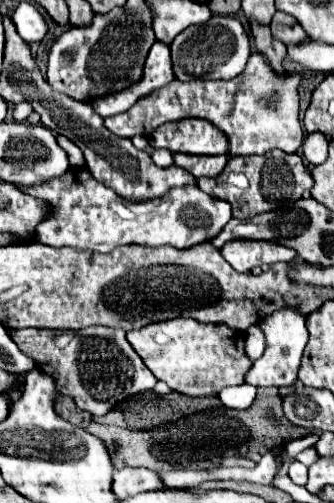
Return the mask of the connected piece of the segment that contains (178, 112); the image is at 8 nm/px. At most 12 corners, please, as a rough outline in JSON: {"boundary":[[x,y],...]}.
{"boundary":[[259,53],[229,81],[173,79],[105,119],[117,137],[151,137],[201,117],[229,155],[295,153],[297,77]]}

